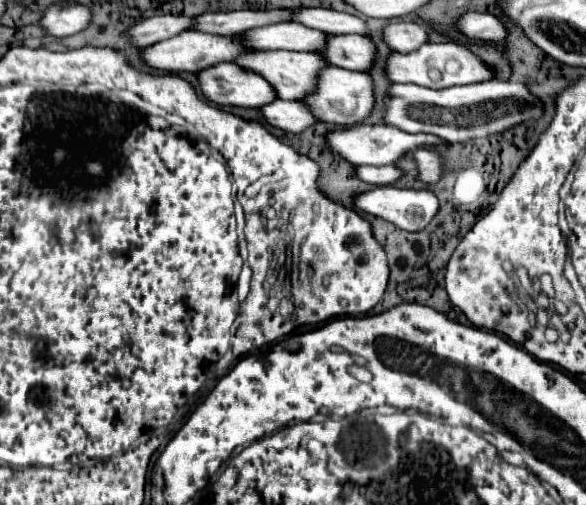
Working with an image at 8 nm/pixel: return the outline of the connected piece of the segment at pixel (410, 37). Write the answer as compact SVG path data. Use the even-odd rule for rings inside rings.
M395 22L383 26L383 42L395 52L413 52L427 42L427 32L415 22Z

